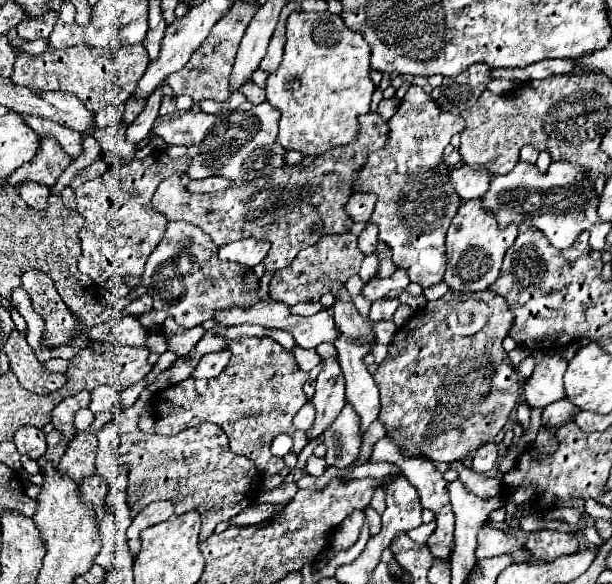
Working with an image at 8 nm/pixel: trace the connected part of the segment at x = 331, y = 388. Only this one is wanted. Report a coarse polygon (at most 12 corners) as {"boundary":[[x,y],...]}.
{"boundary":[[337,357],[323,359],[311,399],[317,417],[307,435],[319,437],[345,405]]}

